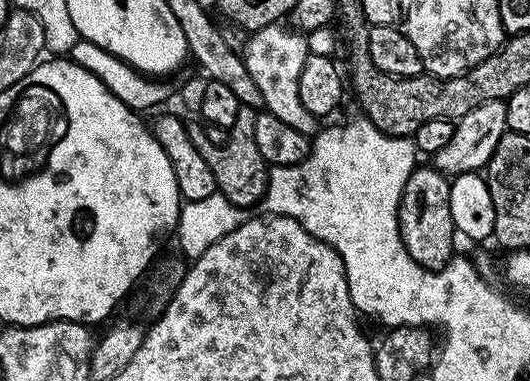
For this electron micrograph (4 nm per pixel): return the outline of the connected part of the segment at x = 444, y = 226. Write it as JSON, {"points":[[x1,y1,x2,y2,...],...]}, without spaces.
{"points":[[420,165,411,175,409,180,405,180,405,188,401,192,399,201,399,235,413,260,417,260,419,266,427,270,442,270,451,261,455,250,455,238,457,231,453,224,453,212,449,212,449,192,451,184,448,175,442,174,435,169,434,165]]}

